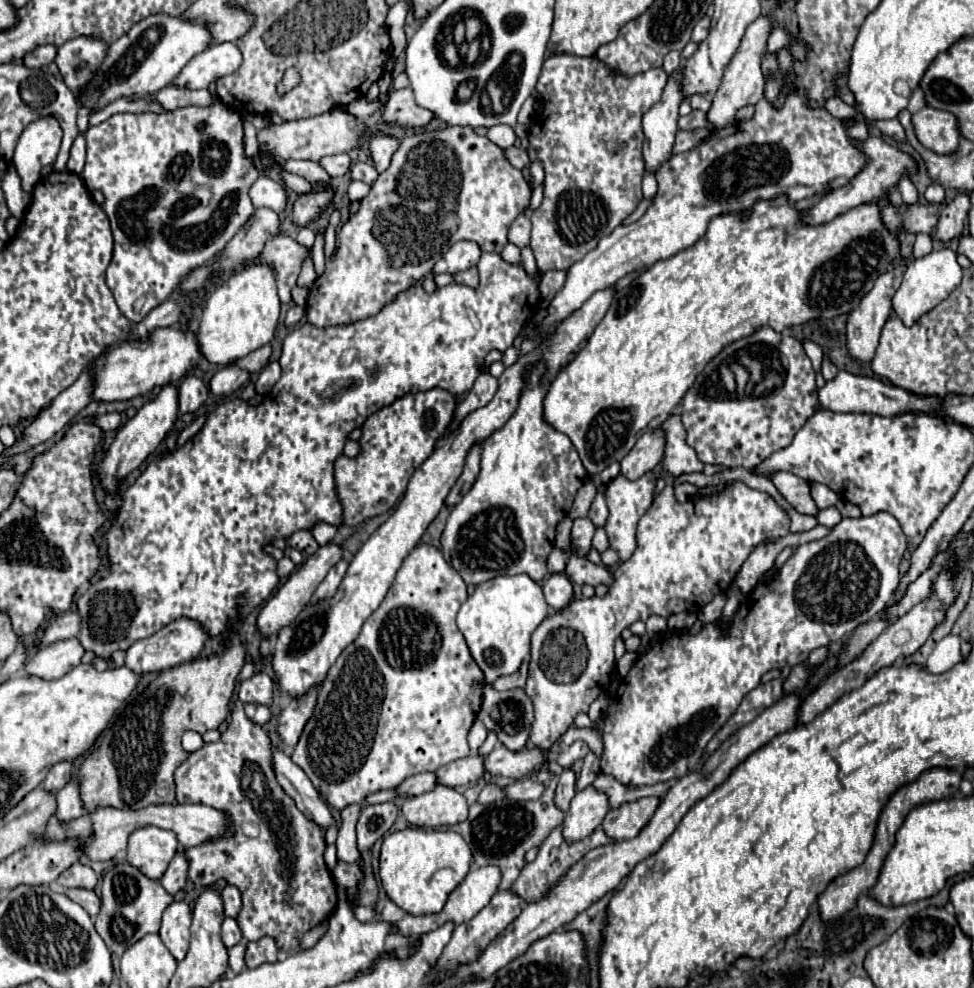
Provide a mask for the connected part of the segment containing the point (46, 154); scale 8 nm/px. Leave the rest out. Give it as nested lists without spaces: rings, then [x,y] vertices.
[[[42,116],[28,124],[14,150],[14,166],[22,178],[22,190],[30,194],[40,180],[42,166],[54,164],[62,140],[62,128],[54,116]]]

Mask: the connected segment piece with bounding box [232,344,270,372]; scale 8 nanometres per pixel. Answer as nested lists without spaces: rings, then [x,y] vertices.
[[[270,344],[260,346],[258,350],[250,352],[248,356],[244,356],[240,360],[234,360],[232,364],[236,364],[242,370],[248,370],[248,372],[260,372],[268,364],[268,358],[270,358]]]

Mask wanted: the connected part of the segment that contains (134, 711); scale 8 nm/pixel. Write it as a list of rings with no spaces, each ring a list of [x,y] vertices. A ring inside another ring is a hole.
[[[232,644],[222,654],[184,662],[180,666],[168,668],[160,672],[148,688],[138,694],[136,700],[130,700],[110,728],[104,732],[100,746],[82,762],[80,766],[80,800],[84,808],[96,806],[112,806],[112,808],[146,808],[150,804],[172,804],[174,796],[174,770],[188,758],[188,752],[182,748],[180,740],[186,730],[194,730],[204,734],[208,730],[218,728],[228,712],[230,712],[230,698],[234,694],[236,676],[244,666],[244,646]]]

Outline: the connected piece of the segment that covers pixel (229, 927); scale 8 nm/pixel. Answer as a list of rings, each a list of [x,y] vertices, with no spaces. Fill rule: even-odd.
[[[226,918],[222,922],[222,942],[224,942],[226,948],[232,948],[232,946],[242,942],[242,932],[240,932],[234,918]]]

